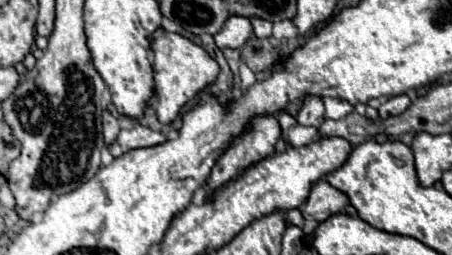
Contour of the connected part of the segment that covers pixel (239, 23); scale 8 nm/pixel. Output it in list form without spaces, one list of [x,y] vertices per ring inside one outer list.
[[[230,16],[230,20],[226,20],[226,24],[222,26],[222,30],[214,36],[216,46],[222,48],[234,48],[234,50],[242,50],[242,46],[246,44],[246,40],[252,34],[252,24],[250,18],[246,16]]]

